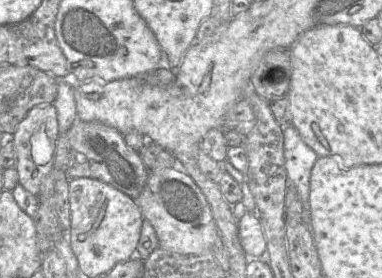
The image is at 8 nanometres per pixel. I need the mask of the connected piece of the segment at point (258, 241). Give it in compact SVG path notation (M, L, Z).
M247 211L238 220L241 246L250 259L265 259L267 242L258 215Z

